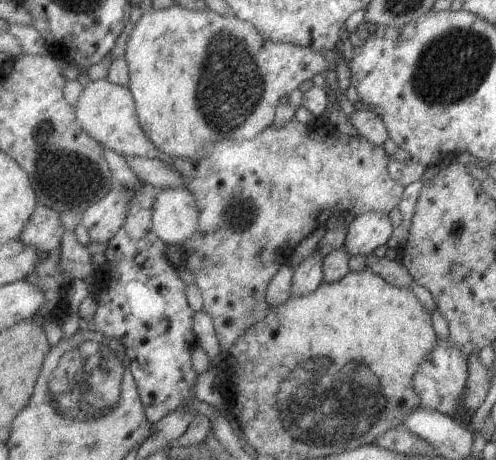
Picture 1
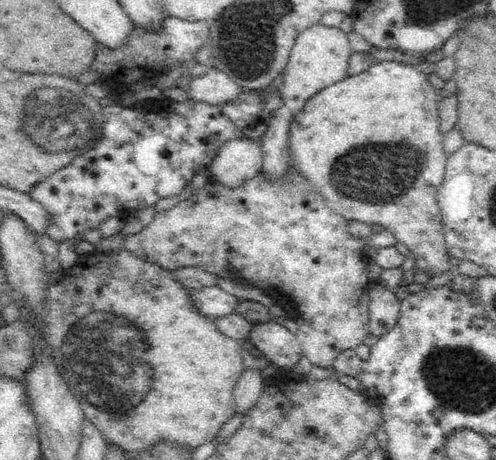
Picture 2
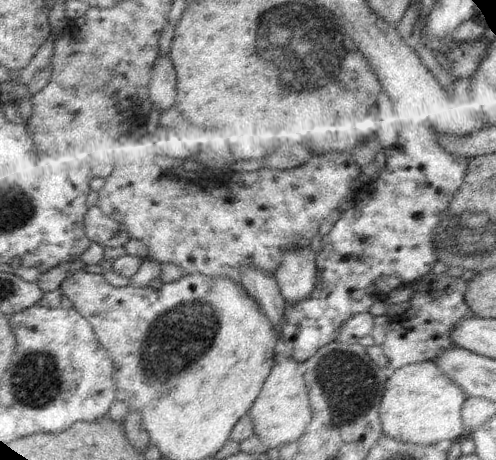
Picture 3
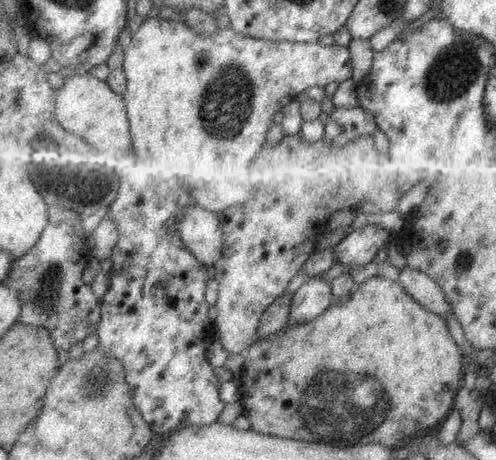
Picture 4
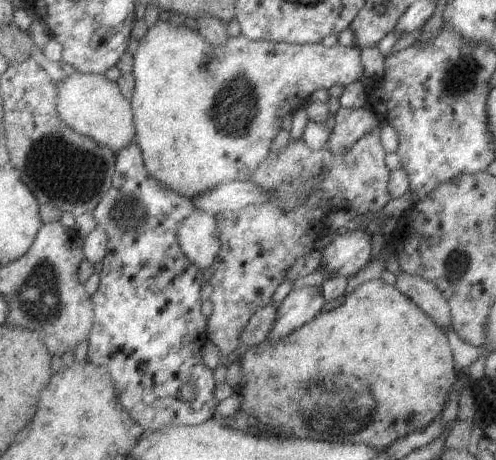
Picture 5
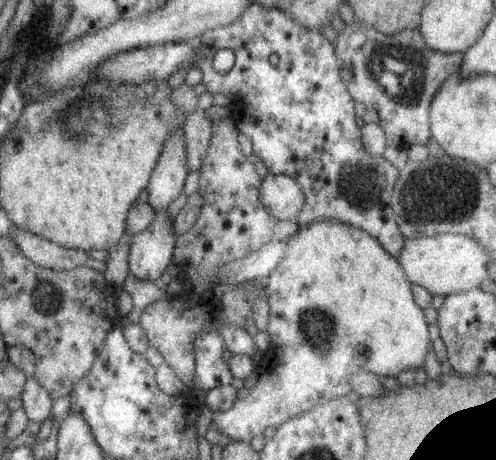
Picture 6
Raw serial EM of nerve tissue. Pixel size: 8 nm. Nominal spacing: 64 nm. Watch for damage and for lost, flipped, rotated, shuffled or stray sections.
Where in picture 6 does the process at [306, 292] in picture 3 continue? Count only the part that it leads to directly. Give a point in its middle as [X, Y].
[279, 196]

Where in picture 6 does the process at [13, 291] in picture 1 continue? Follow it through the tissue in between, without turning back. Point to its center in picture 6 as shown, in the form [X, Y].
[452, 17]

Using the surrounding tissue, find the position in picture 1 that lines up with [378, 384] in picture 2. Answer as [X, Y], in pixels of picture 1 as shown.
[434, 151]

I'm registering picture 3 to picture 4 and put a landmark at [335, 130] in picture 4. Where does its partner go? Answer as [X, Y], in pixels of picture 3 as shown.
[120, 234]

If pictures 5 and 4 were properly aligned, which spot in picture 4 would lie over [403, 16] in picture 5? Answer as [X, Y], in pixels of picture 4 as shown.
[395, 16]

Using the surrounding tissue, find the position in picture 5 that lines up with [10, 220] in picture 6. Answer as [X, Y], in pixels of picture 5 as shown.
[452, 353]

